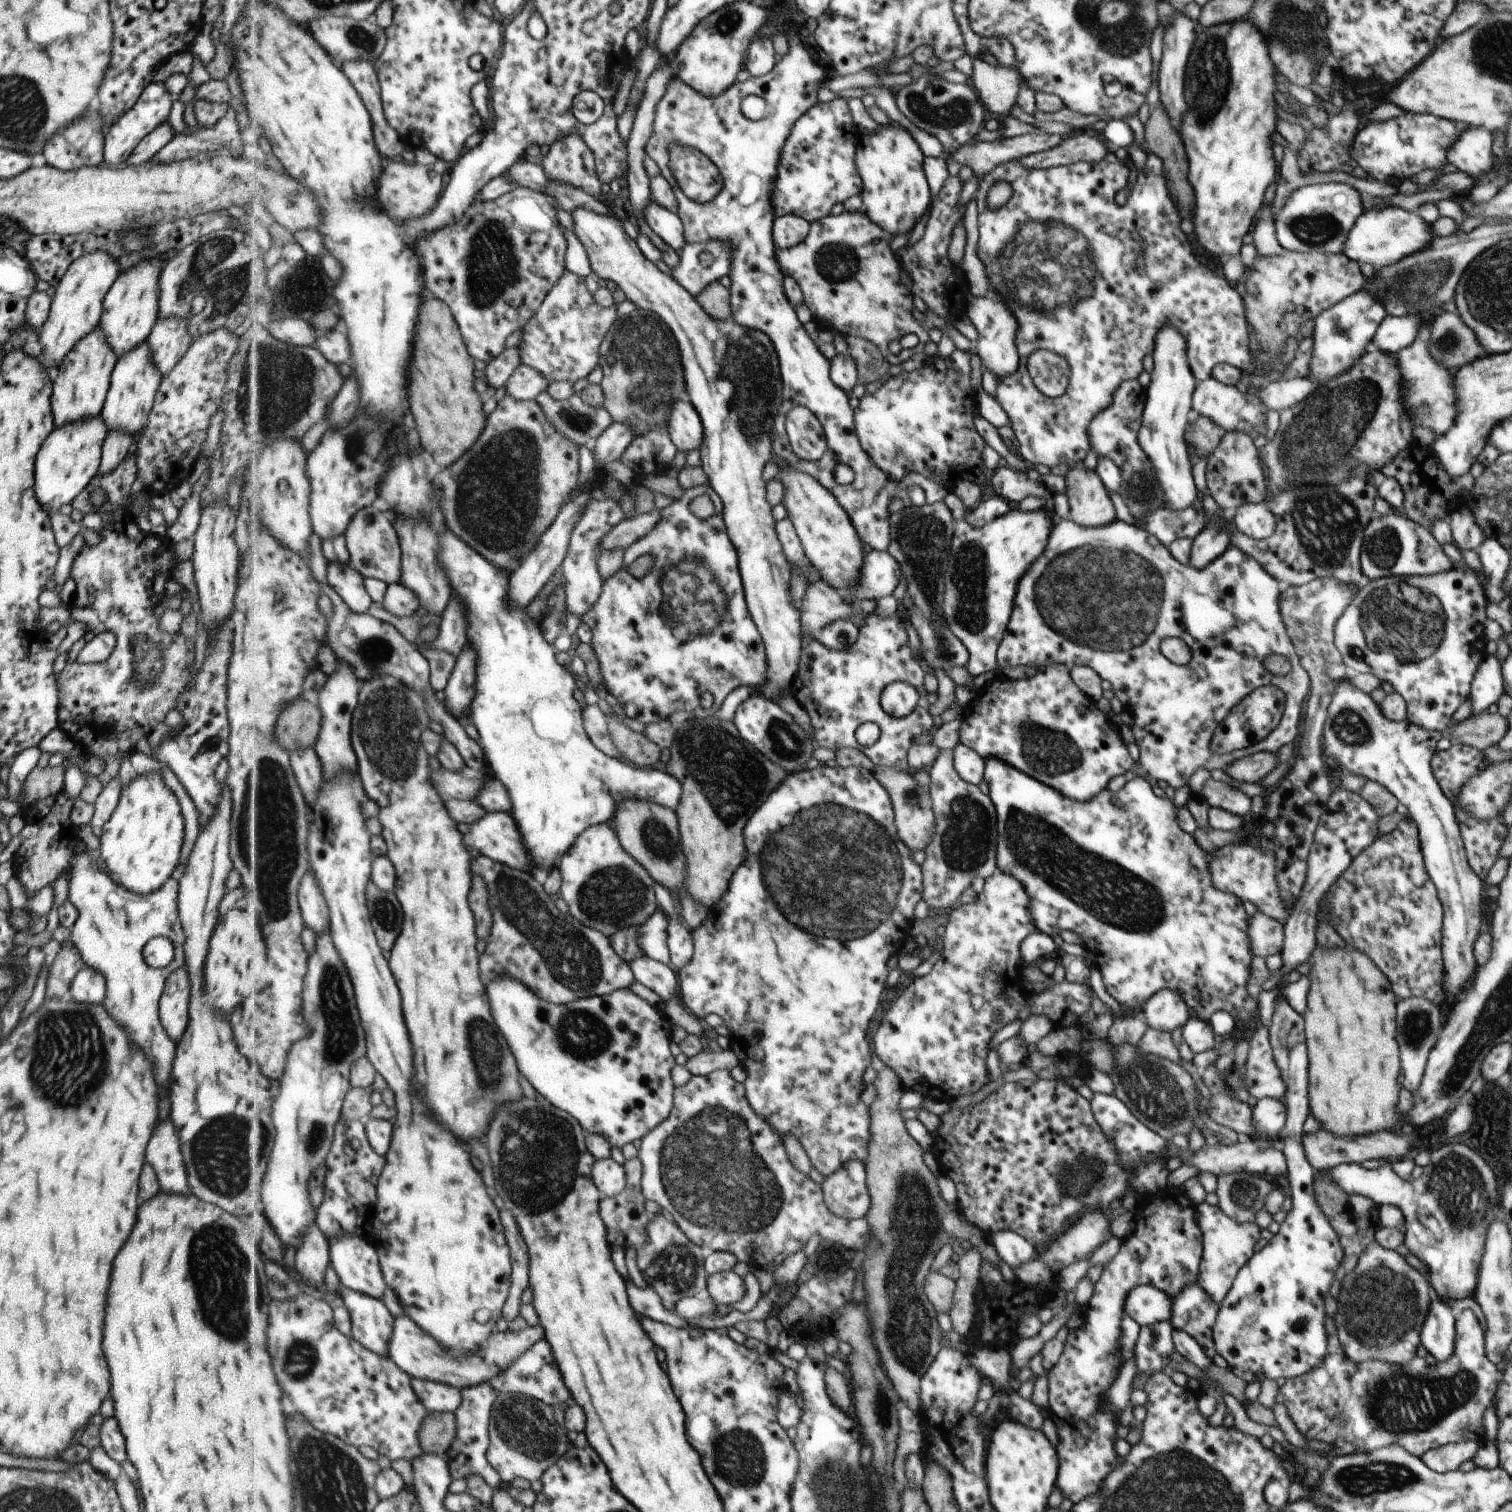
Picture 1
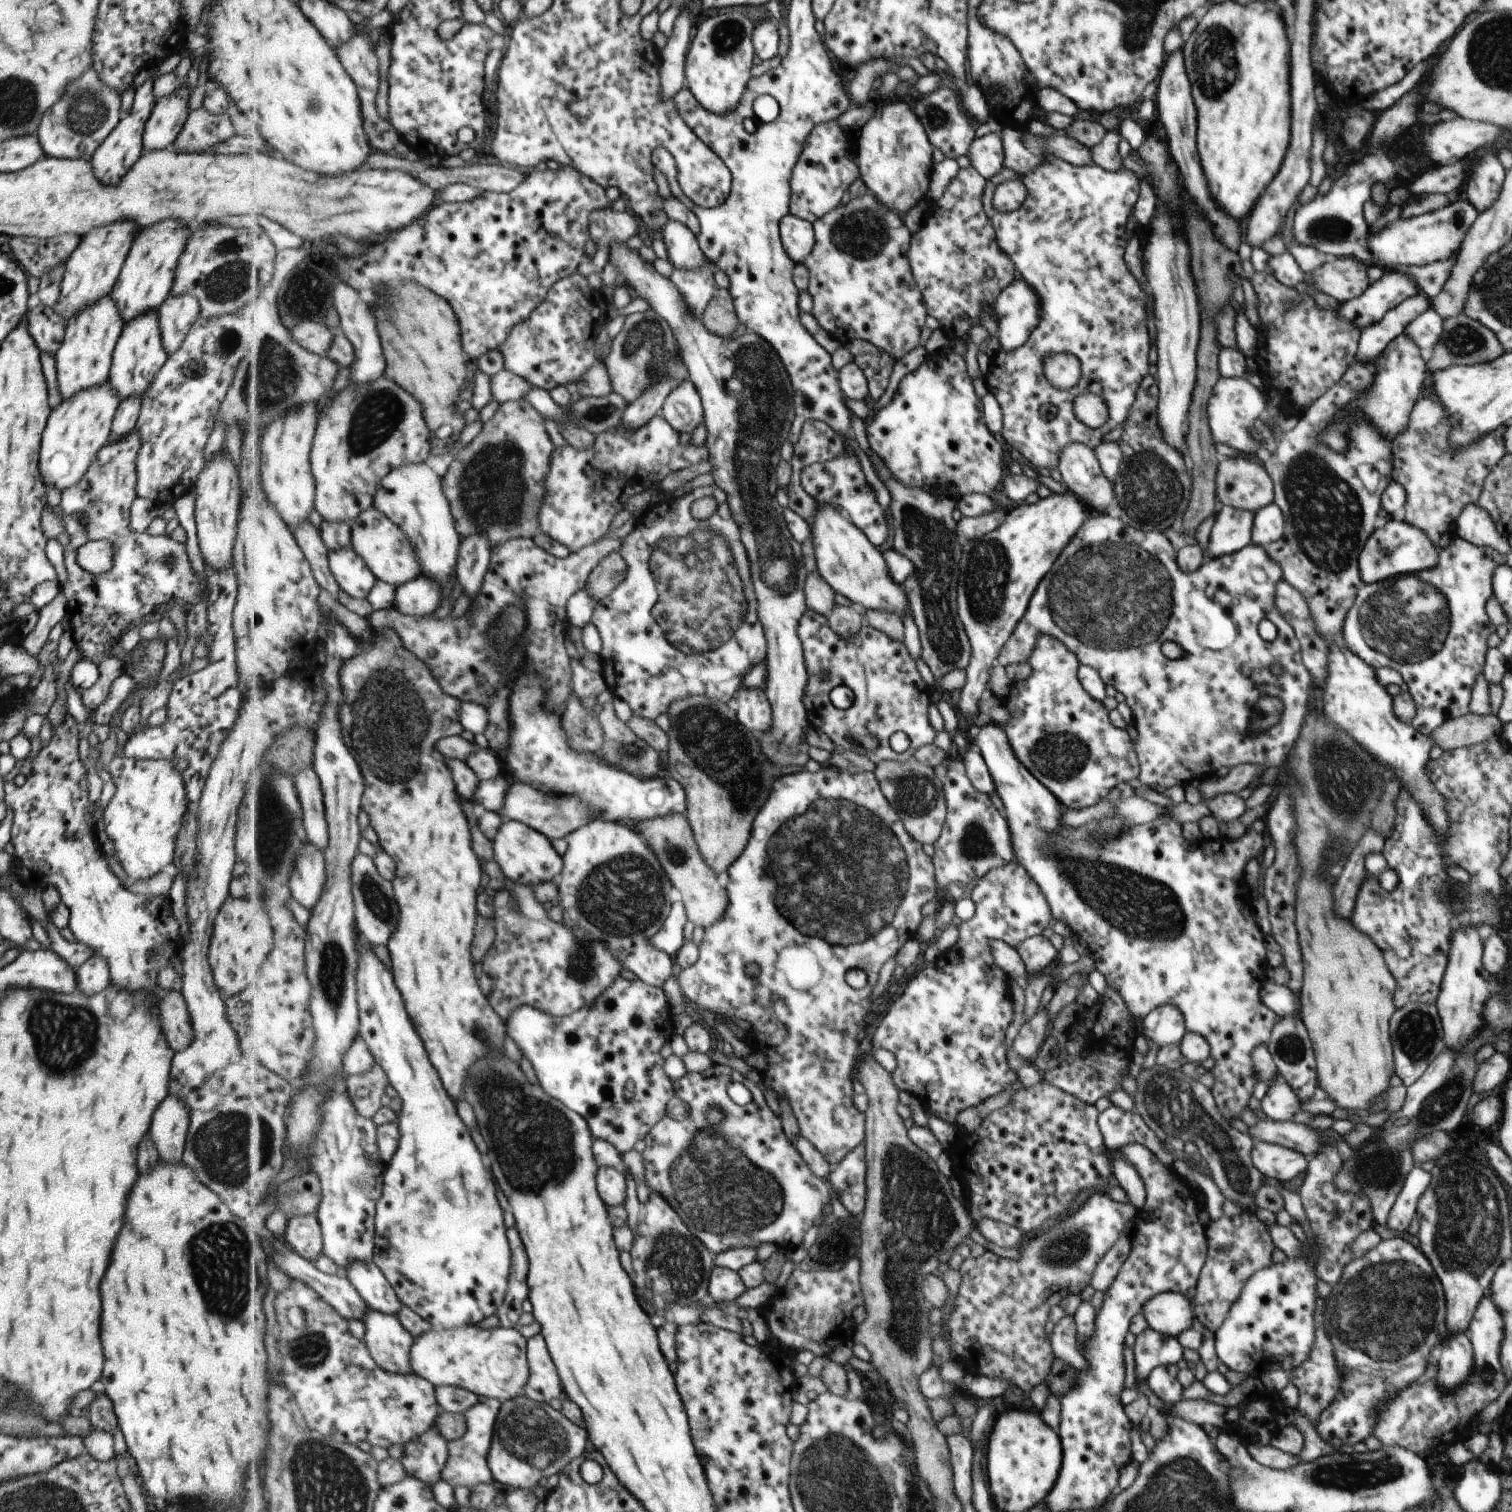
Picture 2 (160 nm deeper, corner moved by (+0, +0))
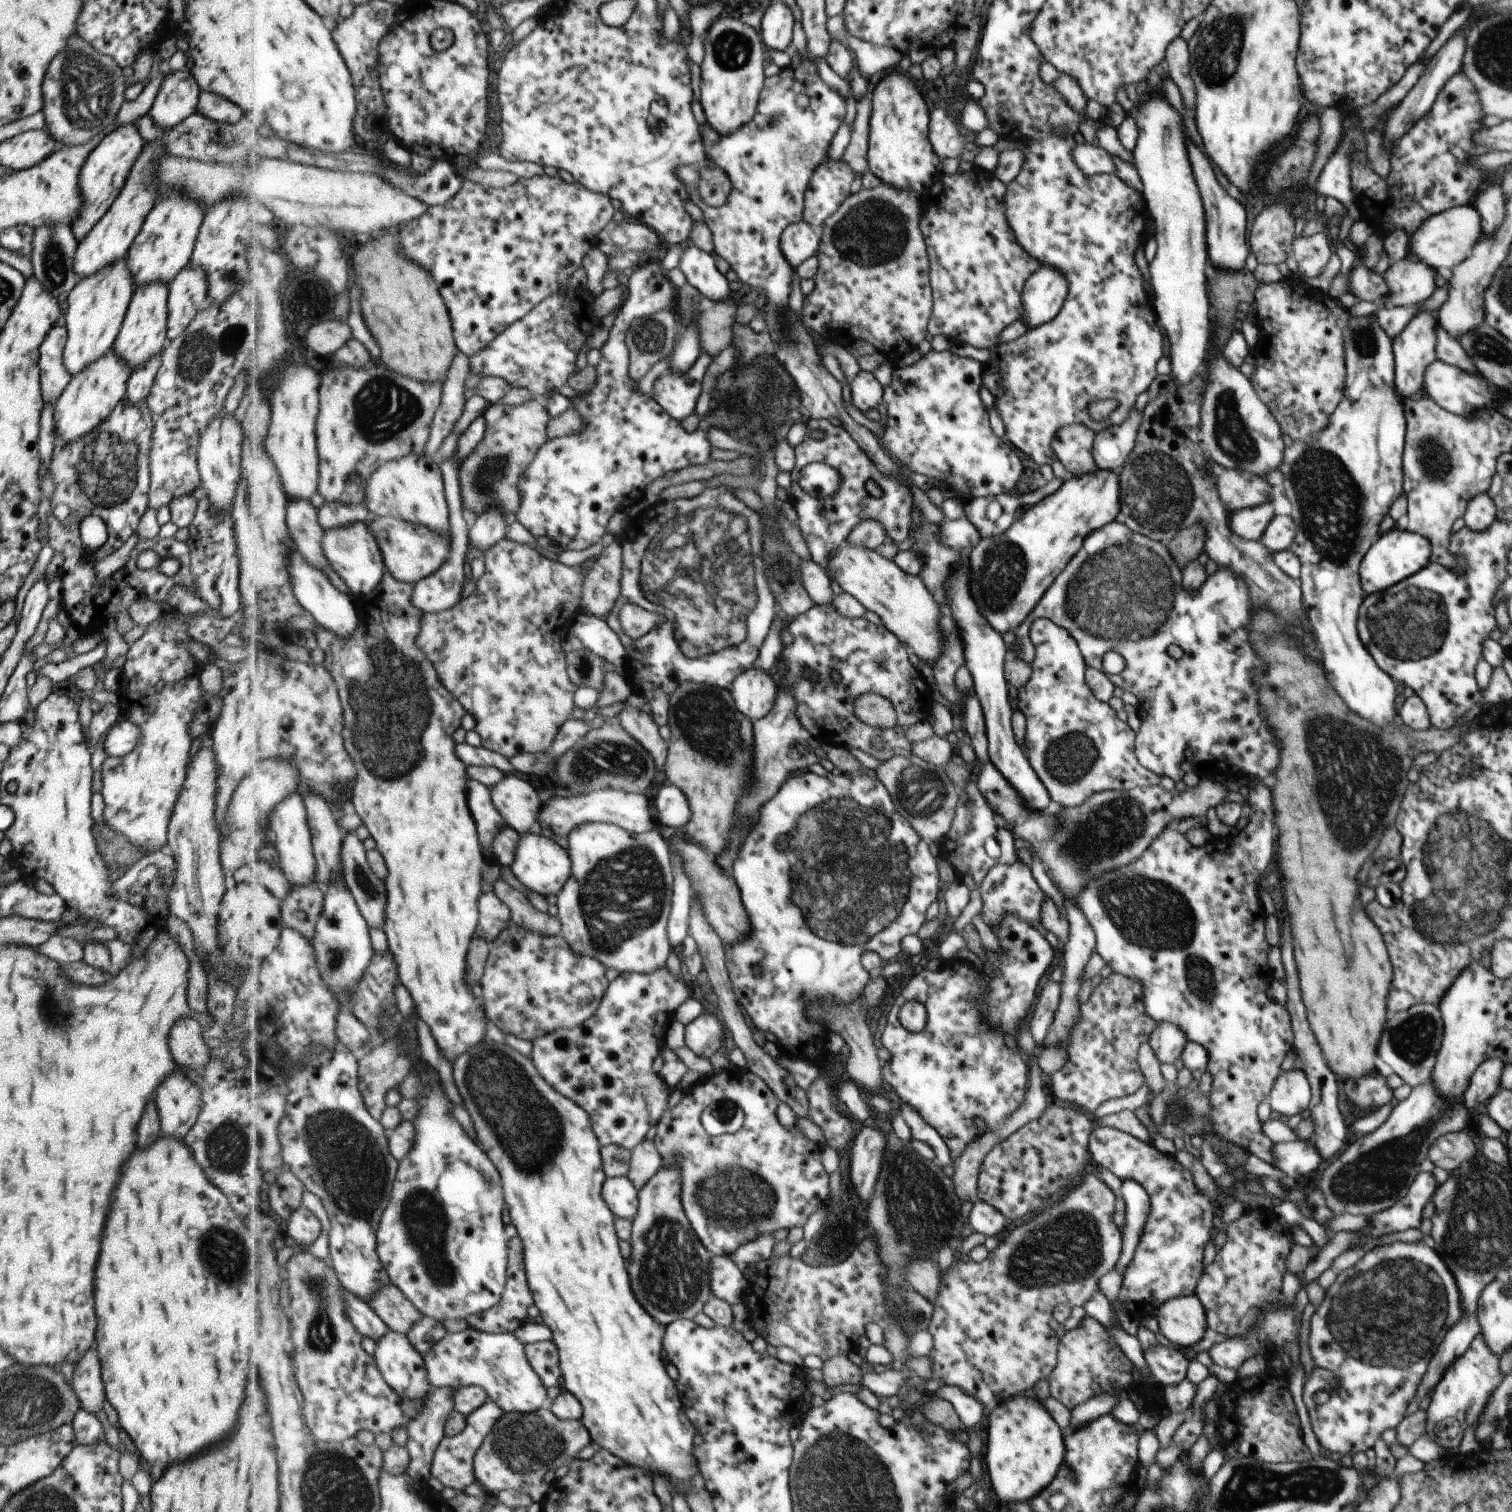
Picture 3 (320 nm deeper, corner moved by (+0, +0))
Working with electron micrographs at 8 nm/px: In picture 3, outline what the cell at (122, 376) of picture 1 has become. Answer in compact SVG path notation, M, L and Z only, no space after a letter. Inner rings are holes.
M161 281L134 287L120 329L113 341L113 352L129 366L136 369L152 359L163 348L166 338L168 285Z

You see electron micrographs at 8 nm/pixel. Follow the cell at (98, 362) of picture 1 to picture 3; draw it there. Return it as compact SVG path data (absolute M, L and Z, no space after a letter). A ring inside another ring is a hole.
M123 257L107 267L101 267L100 271L79 279L63 297L67 304L60 319L60 323L66 328L62 365L71 377L112 348L134 287L126 258Z

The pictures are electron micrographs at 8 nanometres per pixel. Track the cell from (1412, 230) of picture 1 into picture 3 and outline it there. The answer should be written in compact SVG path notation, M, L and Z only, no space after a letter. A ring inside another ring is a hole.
M1457 205L1436 215L1431 215L1420 227L1409 234L1407 254L1413 253L1417 261L1424 262L1437 272L1447 272L1467 258L1469 251L1483 236L1483 223L1475 205Z

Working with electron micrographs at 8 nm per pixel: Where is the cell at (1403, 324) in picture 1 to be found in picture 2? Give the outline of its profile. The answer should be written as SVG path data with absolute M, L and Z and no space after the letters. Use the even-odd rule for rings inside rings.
M1429 307L1425 309L1417 318L1414 318L1404 328L1404 335L1407 335L1413 342L1423 350L1431 350L1443 332L1442 318Z

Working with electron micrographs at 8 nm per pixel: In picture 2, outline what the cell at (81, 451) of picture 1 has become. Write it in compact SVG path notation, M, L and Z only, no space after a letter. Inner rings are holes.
M105 381L97 386L84 388L50 410L38 452L38 469L43 484L52 484L61 492L86 474L93 455L96 455L110 436L110 422L119 401L119 395Z

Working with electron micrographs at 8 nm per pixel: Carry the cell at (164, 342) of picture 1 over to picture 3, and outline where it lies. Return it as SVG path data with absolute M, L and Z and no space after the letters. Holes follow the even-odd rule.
M185 265L168 282L166 338L175 339L205 304L207 294L204 270Z

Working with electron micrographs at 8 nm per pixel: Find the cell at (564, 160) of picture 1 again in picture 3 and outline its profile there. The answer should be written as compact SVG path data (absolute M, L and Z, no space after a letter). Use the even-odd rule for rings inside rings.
M543 174L531 179L521 177L513 186L504 189L493 188L468 180L463 183L462 189L455 198L440 205L432 205L424 215L405 225L403 227L405 230L401 232L401 244L405 246L405 254L409 258L413 258L415 262L423 265L435 277L440 286L440 293L446 300L449 312L452 315L457 346L461 352L472 357L478 352L484 351L502 332L507 331L518 320L524 319L537 305L543 303L545 299L567 289L569 276L575 274L581 266L583 267L585 255L593 247L599 245L599 234L612 222L615 212L617 210L613 208L610 196L593 192L585 188L585 185L581 183L567 183L558 175L549 177Z

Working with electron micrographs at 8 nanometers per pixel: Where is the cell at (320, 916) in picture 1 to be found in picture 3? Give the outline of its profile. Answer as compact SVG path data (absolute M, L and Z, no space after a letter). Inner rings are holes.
M299 792L293 793L289 798L282 800L270 816L270 828L274 836L275 854L279 853L280 867L287 878L295 885L307 885L316 880L316 858L313 848L313 835L308 821L308 810L304 796Z

